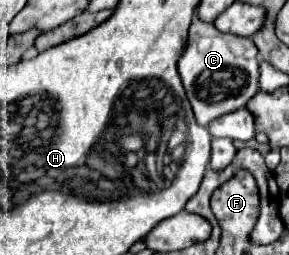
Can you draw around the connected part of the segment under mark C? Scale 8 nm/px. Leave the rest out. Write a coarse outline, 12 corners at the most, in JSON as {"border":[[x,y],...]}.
{"border":[[196,16],[178,72],[196,122],[258,92],[252,38]]}

